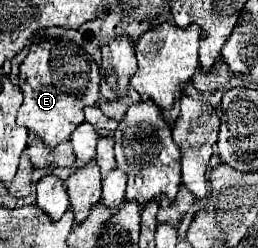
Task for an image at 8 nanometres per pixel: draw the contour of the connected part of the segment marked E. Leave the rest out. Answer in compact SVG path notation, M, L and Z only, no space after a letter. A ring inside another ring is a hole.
M36 39L30 45L26 59L20 65L20 89L24 93L24 103L18 109L18 125L32 129L44 139L46 147L60 145L70 139L70 133L84 121L84 107L94 105L100 99L100 73L96 61L70 39Z

